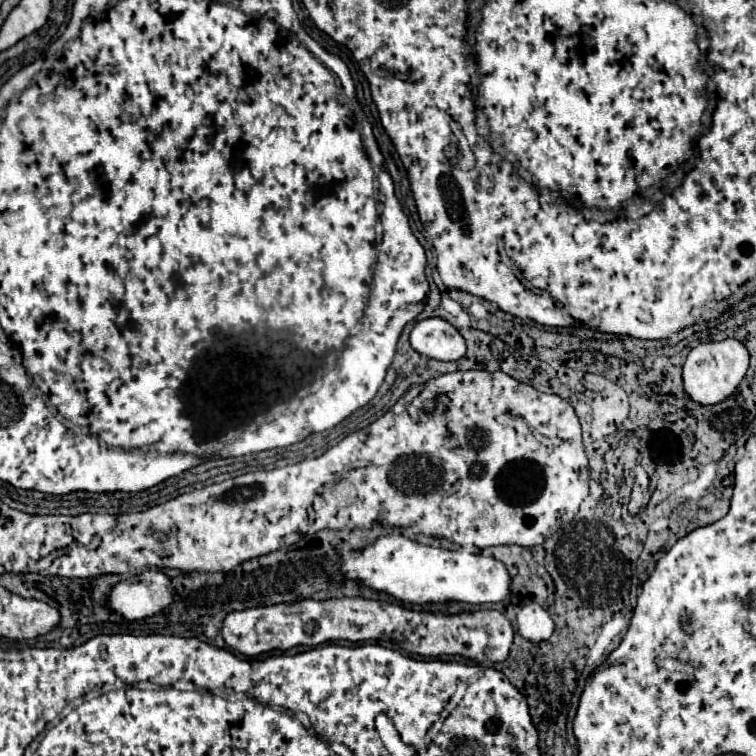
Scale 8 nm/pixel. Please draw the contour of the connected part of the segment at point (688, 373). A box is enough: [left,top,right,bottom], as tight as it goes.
[684,338,750,404]

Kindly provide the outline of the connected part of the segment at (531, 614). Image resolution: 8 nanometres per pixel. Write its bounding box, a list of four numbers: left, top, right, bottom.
[518,602,554,642]

